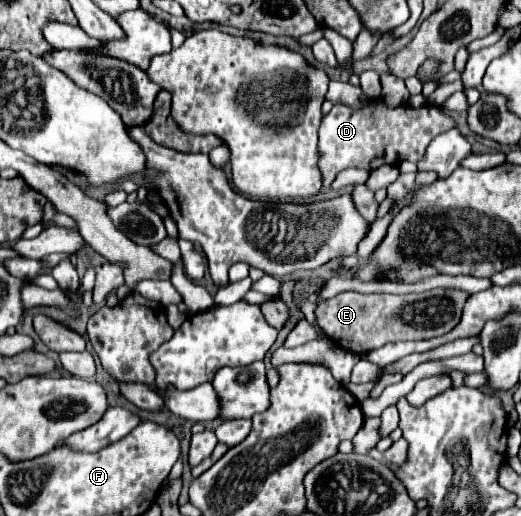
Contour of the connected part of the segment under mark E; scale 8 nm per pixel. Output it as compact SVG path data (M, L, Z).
M431 289L413 295L387 295L387 293L357 293L343 291L315 309L317 323L327 337L337 341L351 353L369 353L389 341L419 341L449 333L461 319L463 303L469 295L463 291Z

